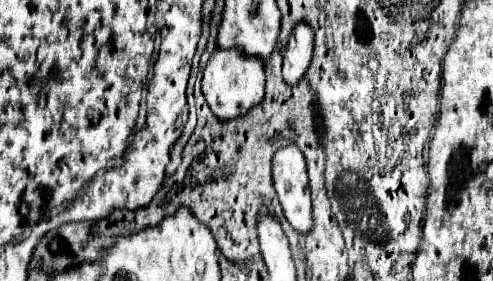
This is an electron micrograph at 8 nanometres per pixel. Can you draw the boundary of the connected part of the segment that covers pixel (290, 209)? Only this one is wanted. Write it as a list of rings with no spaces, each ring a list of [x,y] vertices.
[[[296,145],[282,147],[274,153],[272,179],[274,179],[274,187],[276,187],[276,193],[278,193],[278,199],[284,209],[286,219],[290,221],[290,225],[296,231],[306,233],[312,227],[312,219],[310,219],[310,205],[312,203],[310,203],[310,189],[308,189],[308,175],[306,175],[306,159]]]

